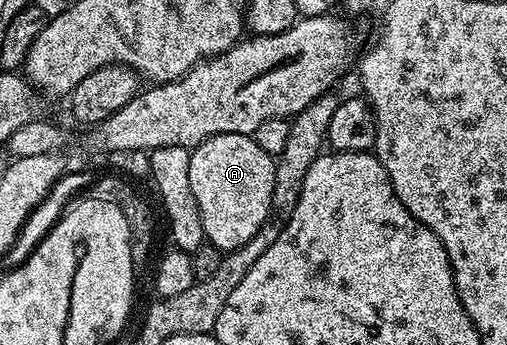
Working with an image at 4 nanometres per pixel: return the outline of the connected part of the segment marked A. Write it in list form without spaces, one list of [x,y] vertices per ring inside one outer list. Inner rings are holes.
[[[222,133],[210,137],[191,148],[191,152],[190,190],[194,192],[194,201],[198,201],[198,213],[202,213],[205,240],[216,246],[221,253],[237,251],[242,245],[246,245],[246,241],[256,236],[258,229],[262,229],[262,225],[269,222],[273,214],[276,159],[268,155],[252,135],[238,133]]]

